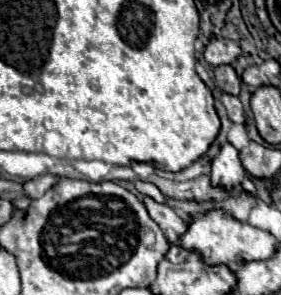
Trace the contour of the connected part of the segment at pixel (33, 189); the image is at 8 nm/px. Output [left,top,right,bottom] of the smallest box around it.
[25,175,59,199]

